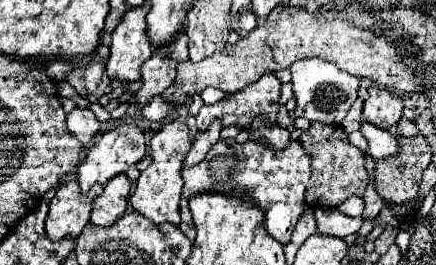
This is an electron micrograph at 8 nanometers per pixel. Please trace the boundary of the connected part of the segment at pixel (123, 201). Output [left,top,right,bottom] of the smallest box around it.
[91,175,131,227]

